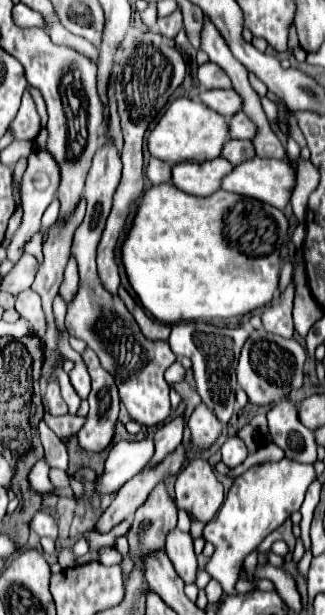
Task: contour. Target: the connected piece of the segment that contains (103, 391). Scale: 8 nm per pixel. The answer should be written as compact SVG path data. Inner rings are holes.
M85 350L83 360L91 374L91 394L89 394L89 414L85 426L79 430L79 444L89 452L103 452L111 438L119 416L119 394L113 376L103 370L93 350Z

